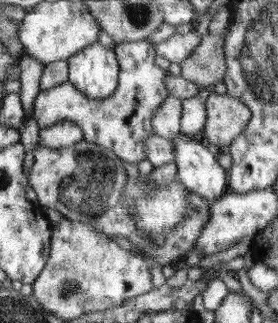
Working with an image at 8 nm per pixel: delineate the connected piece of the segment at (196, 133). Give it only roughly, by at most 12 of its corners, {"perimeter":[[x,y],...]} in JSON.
{"perimeter":[[214,86],[183,100],[181,131],[202,138]]}

